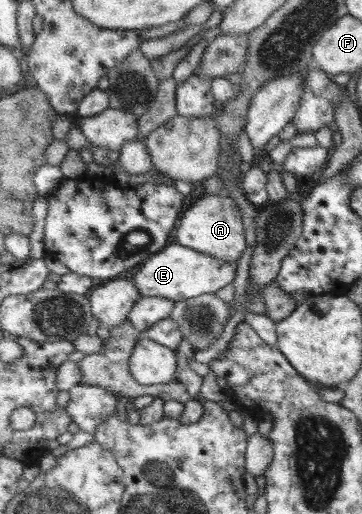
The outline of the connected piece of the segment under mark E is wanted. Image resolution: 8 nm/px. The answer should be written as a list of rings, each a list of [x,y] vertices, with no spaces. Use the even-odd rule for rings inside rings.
[[[179,244],[165,245],[161,251],[151,255],[137,267],[132,275],[141,297],[160,297],[177,302],[189,300],[201,294],[214,294],[235,279],[236,263],[221,263],[208,255]]]

